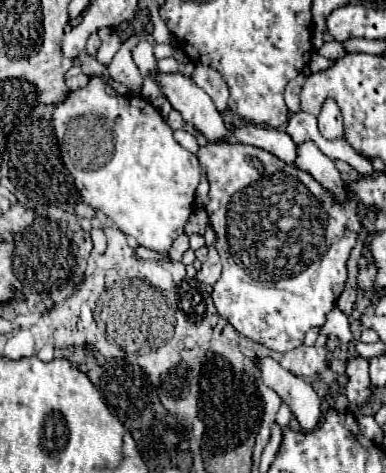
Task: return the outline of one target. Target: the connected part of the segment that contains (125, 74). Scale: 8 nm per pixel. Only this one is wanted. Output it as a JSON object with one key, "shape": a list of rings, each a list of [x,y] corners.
{"shape":[[[134,34],[134,36],[130,36],[128,40],[124,40],[122,46],[120,46],[120,50],[116,52],[114,60],[112,60],[110,66],[108,66],[110,76],[112,76],[116,82],[128,86],[130,92],[134,92],[134,94],[138,94],[140,88],[142,88],[142,74],[138,72],[138,68],[136,68],[136,64],[134,64],[132,50],[134,50],[134,44],[140,44],[140,42],[142,42],[142,38],[144,38],[144,36]]]}

